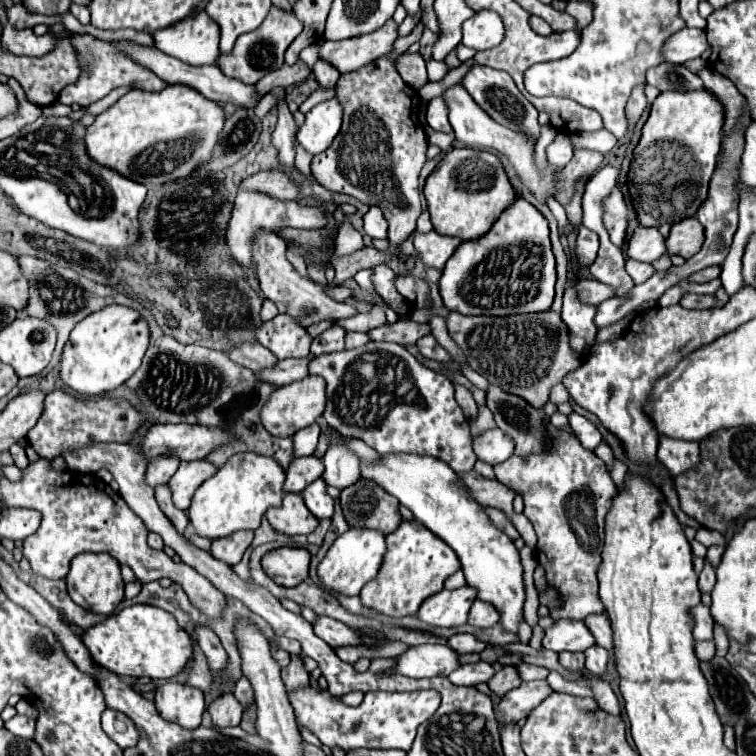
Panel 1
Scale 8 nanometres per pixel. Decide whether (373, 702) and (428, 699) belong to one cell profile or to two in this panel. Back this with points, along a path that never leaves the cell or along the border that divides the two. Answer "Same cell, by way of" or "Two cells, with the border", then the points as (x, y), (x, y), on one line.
Same cell, by way of (400, 702)

